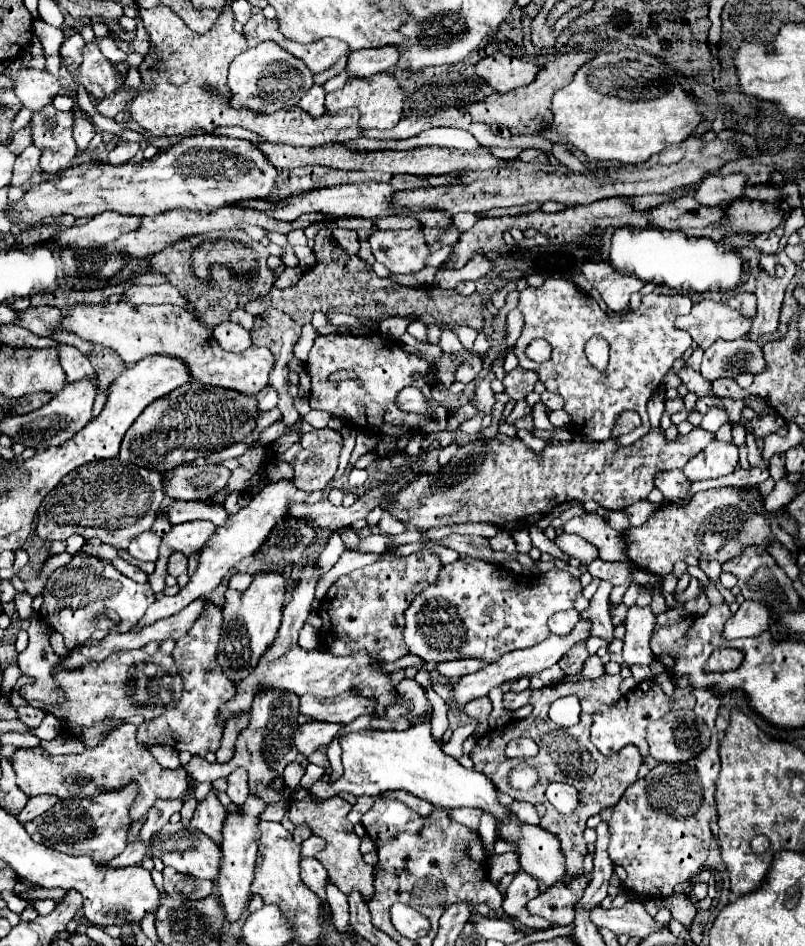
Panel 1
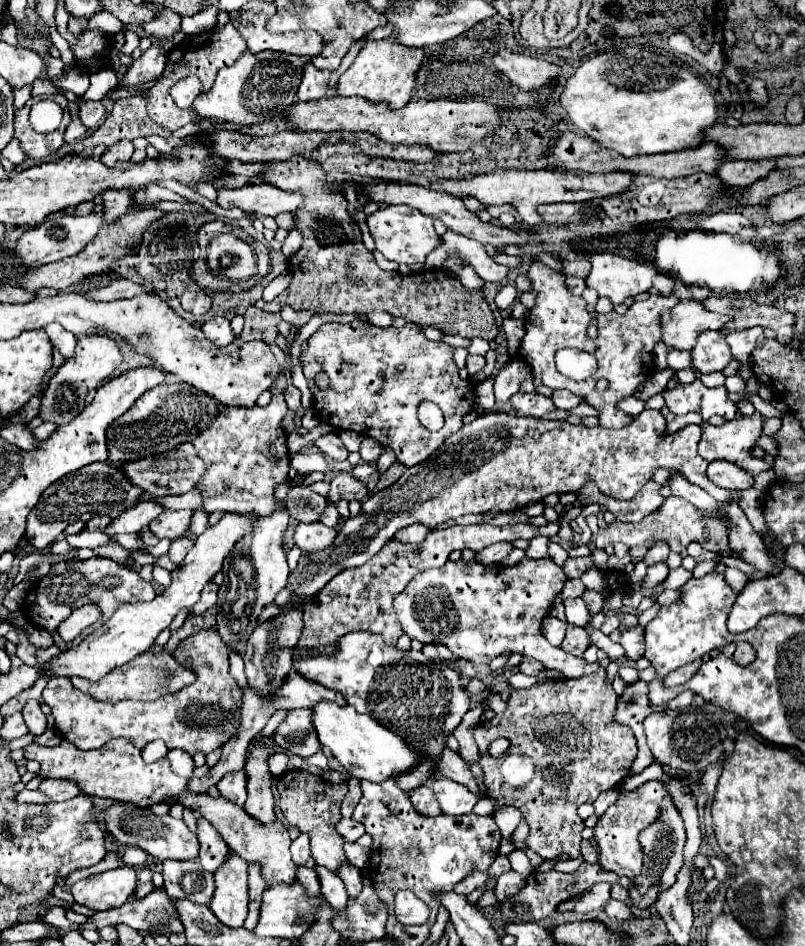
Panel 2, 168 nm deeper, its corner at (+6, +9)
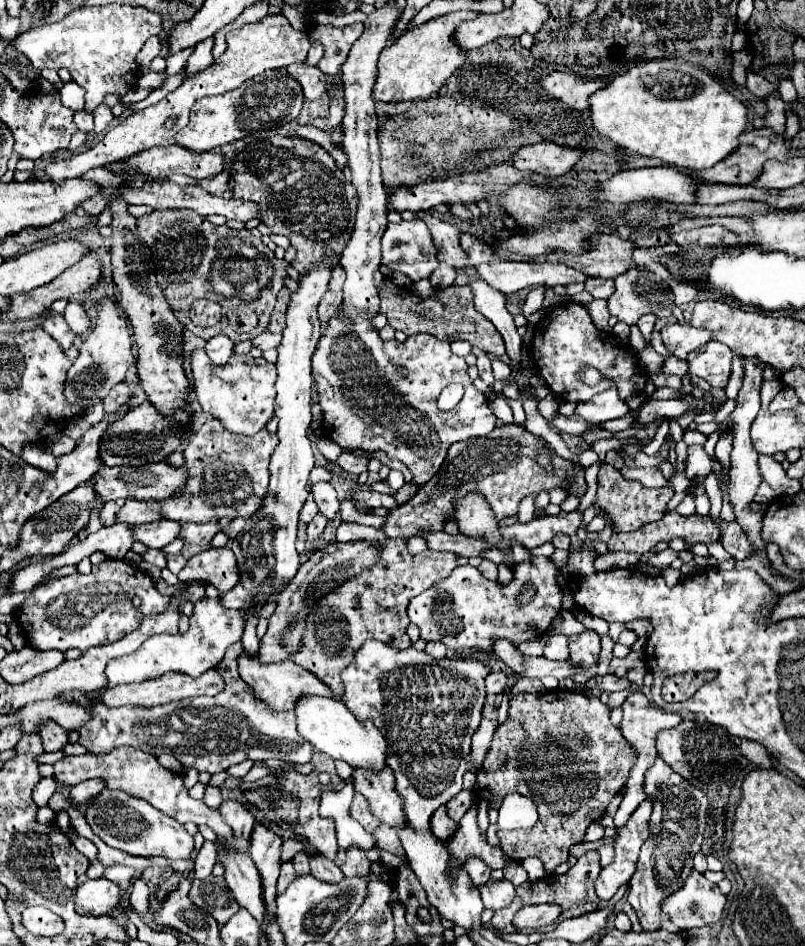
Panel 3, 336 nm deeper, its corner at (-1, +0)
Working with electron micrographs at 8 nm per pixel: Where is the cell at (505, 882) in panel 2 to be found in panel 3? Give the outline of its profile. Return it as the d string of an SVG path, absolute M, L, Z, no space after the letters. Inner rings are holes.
M490 879L486 885L480 885L478 891L482 893L482 901L484 901L484 907L486 909L502 909L506 905L512 903L516 891L514 891L514 885L506 879L500 879L500 881L494 881Z

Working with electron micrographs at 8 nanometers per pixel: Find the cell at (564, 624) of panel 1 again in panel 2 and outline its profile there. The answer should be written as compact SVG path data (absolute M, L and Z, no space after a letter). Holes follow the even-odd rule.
M549 614L549 616L543 618L541 632L543 632L543 636L549 640L549 644L561 646L563 638L565 638L565 628L567 628L567 622L565 622L565 620L559 620L557 616Z

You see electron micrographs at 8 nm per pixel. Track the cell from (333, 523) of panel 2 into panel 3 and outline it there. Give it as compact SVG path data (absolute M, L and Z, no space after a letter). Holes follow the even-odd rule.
M318 481L310 487L310 493L318 505L318 509L328 517L332 519L336 515L336 511L340 509L340 501L336 497L336 491L334 487L328 483L328 481Z

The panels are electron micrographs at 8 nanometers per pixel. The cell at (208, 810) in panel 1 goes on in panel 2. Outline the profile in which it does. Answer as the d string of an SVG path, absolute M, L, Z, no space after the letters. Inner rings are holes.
M205 818L197 820L197 836L201 842L199 862L207 872L215 872L215 868L219 868L219 864L223 864L223 856L227 856L229 846Z

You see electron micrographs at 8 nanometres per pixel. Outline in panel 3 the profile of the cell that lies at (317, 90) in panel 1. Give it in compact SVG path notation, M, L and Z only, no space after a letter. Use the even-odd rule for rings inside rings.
M294 63L286 67L286 71L290 77L294 77L300 83L304 97L308 101L314 101L322 93L326 93L326 75L318 67L310 67L306 63Z

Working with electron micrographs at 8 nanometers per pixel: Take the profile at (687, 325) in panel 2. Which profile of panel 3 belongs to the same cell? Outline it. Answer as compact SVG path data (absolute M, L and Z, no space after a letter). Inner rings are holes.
M690 323L664 325L660 329L660 335L662 335L662 343L670 351L670 355L674 355L678 359L686 359L690 351L694 351L710 341L710 331L696 329Z

